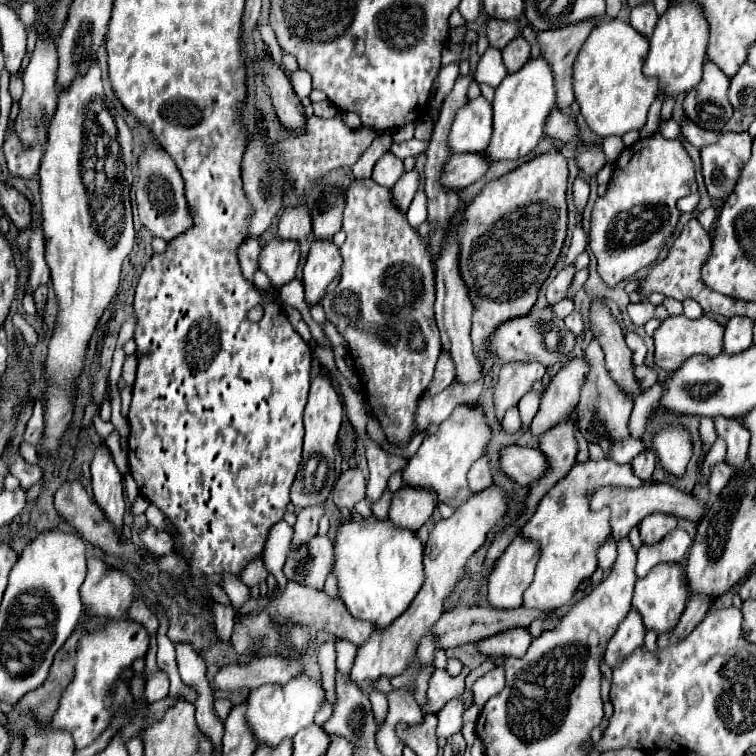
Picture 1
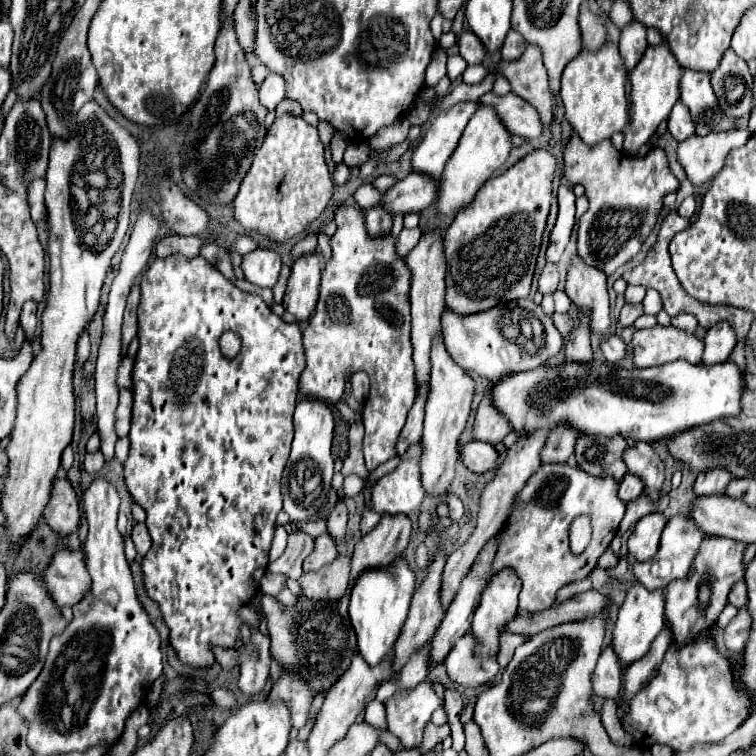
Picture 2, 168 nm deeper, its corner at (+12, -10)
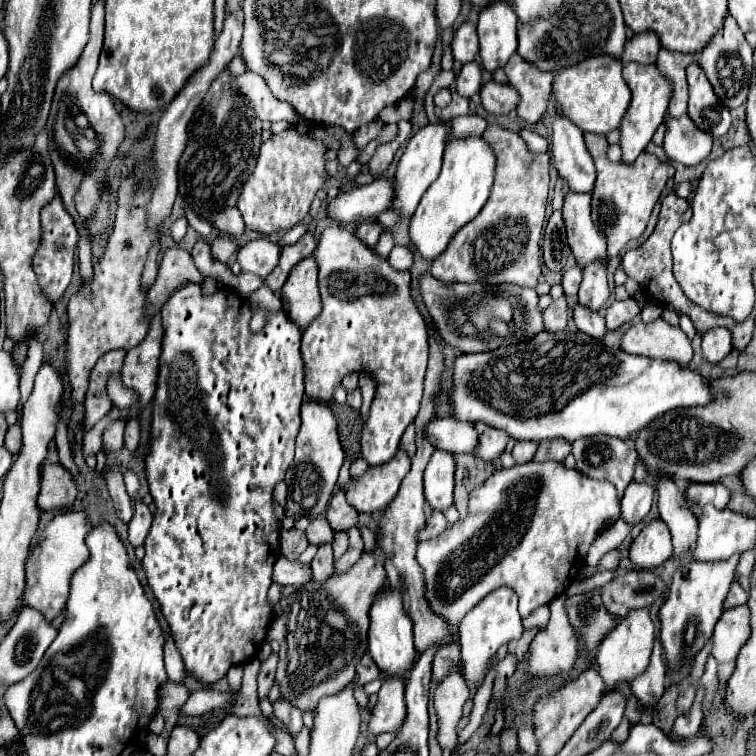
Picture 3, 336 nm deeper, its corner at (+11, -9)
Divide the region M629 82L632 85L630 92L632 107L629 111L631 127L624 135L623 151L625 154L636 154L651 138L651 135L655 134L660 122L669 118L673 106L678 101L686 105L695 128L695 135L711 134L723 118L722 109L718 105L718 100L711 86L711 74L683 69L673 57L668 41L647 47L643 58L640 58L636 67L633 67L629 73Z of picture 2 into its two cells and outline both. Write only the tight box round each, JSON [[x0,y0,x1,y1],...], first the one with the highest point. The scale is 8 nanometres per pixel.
[[624,41,684,154],[680,69,723,135]]

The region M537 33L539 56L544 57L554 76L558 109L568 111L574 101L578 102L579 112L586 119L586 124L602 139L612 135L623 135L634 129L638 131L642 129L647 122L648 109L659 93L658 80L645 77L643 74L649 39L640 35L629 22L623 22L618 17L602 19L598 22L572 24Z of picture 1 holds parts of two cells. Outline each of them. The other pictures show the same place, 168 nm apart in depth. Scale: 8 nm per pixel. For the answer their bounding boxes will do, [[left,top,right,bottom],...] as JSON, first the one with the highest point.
[[572,17,659,139],[537,22,596,111]]

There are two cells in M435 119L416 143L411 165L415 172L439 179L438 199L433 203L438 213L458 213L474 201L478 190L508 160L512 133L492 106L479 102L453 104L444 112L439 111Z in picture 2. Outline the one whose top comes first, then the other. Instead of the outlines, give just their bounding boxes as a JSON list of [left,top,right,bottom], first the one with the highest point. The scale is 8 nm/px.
[[411,102,479,179],[433,104,512,213]]

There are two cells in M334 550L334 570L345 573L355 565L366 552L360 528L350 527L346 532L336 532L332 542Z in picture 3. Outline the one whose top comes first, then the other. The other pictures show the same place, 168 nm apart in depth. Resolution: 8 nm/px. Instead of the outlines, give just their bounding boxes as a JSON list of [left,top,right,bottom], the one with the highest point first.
[[334,527,366,574],[332,532,348,558]]

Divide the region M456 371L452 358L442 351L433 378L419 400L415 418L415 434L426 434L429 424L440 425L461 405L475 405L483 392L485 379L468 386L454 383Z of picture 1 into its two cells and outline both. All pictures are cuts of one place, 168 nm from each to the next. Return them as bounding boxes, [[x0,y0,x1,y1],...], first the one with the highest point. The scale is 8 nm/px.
[[424,351,456,397],[415,378,484,434]]

